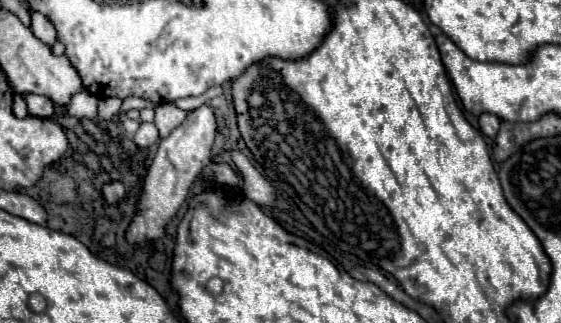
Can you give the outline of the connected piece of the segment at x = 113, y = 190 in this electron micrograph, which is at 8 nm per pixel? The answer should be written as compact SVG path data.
M112 182L104 186L104 198L108 204L116 204L120 198L124 198L124 194L126 194L126 188L120 182Z

